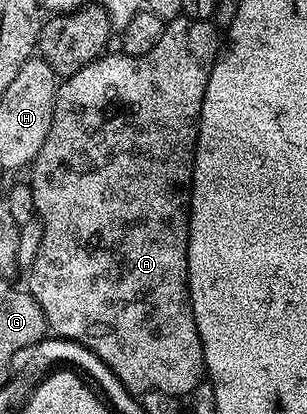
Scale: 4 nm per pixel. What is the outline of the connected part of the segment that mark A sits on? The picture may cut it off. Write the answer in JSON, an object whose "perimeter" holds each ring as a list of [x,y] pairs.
{"perimeter":[[[176,16],[163,25],[161,39],[149,54],[125,56],[104,54],[81,66],[72,76],[58,85],[52,112],[52,124],[45,137],[32,170],[33,202],[35,214],[43,224],[44,236],[39,256],[29,267],[31,297],[39,303],[47,319],[48,329],[56,337],[75,340],[85,345],[101,358],[117,374],[117,378],[136,398],[147,391],[160,391],[180,398],[190,397],[199,381],[204,379],[203,347],[197,334],[197,322],[193,318],[191,291],[187,285],[187,247],[189,246],[189,222],[191,221],[191,183],[195,165],[195,147],[199,133],[201,106],[205,98],[205,86],[209,74],[221,51],[221,32],[211,20],[194,20],[188,16]]]}

